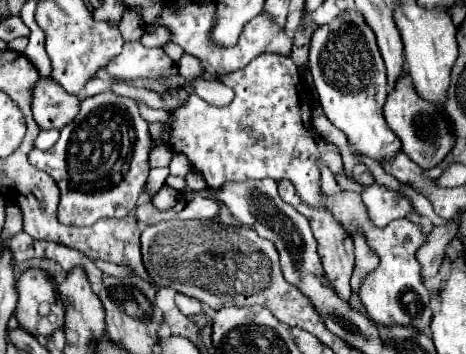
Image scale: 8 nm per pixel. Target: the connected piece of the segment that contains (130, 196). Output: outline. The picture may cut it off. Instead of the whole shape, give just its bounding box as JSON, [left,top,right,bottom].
[28,92,148,226]

